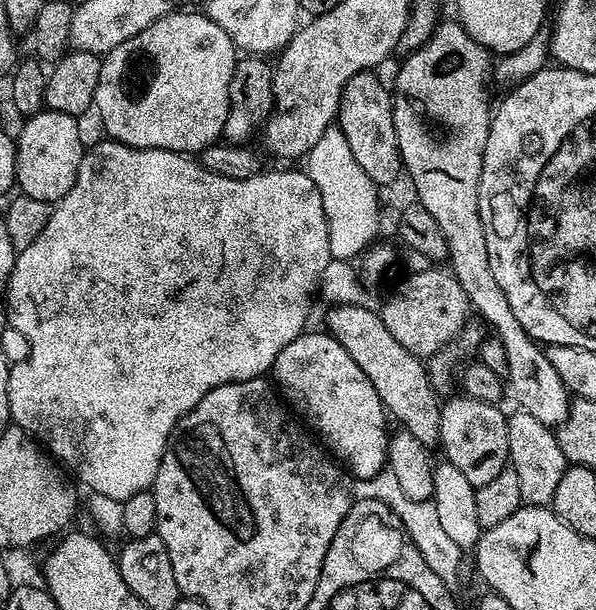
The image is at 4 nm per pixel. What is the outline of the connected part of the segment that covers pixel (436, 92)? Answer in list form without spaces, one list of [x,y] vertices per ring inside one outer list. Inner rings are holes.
[[[452,22],[453,24],[438,23],[435,31],[431,34],[431,38],[423,46],[419,46],[413,52],[408,53],[404,57],[405,61],[401,64],[401,69],[397,72],[393,84],[391,80],[391,95],[393,98],[393,125],[395,126],[395,138],[397,139],[397,148],[401,151],[401,162],[404,171],[409,172],[409,180],[413,183],[413,188],[417,191],[415,200],[427,208],[428,213],[435,218],[436,225],[442,232],[443,238],[446,240],[448,267],[451,269],[454,278],[459,282],[459,286],[463,286],[463,290],[469,299],[469,307],[474,313],[477,312],[486,320],[487,323],[493,324],[492,331],[503,342],[503,350],[507,350],[507,388],[517,399],[516,407],[522,412],[531,414],[531,418],[535,418],[538,422],[543,422],[548,428],[556,429],[567,418],[569,406],[571,403],[571,393],[565,387],[563,378],[559,378],[559,374],[555,374],[555,366],[551,366],[551,362],[547,362],[547,354],[545,348],[533,340],[519,326],[519,318],[515,318],[515,314],[511,311],[511,302],[507,302],[507,294],[503,294],[503,290],[499,286],[499,282],[495,278],[495,274],[491,270],[491,258],[487,250],[487,234],[483,230],[483,218],[479,218],[479,182],[481,181],[481,171],[483,170],[483,150],[487,146],[487,134],[489,133],[489,122],[491,119],[491,104],[489,108],[489,80],[491,84],[491,53],[489,49],[484,48],[479,42],[475,42],[475,38],[471,38],[465,32],[465,28],[460,22]]]

